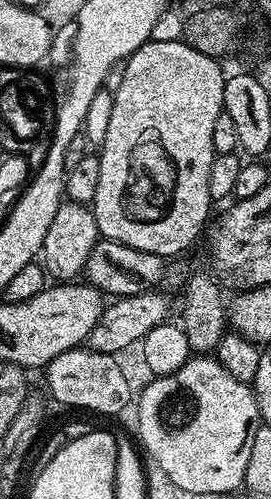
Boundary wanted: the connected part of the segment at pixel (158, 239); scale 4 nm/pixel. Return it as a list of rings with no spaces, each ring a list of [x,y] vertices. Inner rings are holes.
[[[151,39],[140,46],[133,55],[127,57],[121,66],[122,78],[118,81],[118,89],[113,90],[112,119],[109,120],[107,135],[97,154],[100,163],[100,184],[96,187],[96,195],[92,202],[94,218],[98,224],[99,234],[105,240],[119,241],[136,251],[151,253],[163,259],[174,257],[182,253],[207,228],[206,220],[210,217],[212,202],[208,195],[208,171],[212,171],[212,163],[216,156],[212,147],[212,127],[216,124],[216,115],[223,113],[222,100],[224,99],[224,83],[226,77],[215,58],[196,51],[191,45],[181,39],[175,41],[157,41]]]

